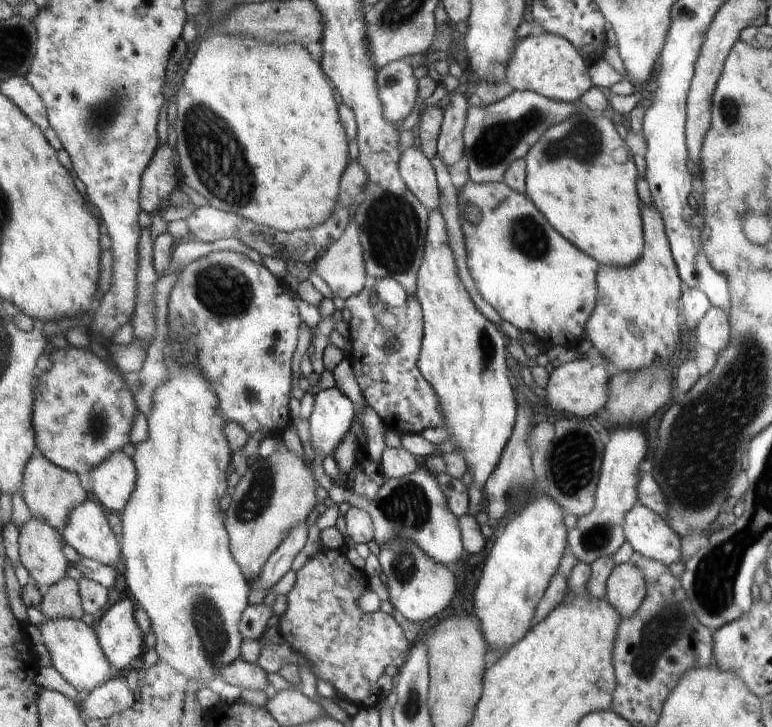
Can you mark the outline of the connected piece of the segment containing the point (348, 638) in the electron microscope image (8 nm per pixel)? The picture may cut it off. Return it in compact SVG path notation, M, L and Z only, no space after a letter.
M325 546L316 552L315 556L308 559L305 564L296 571L296 582L286 595L288 608L279 617L278 631L292 649L297 649L306 656L311 672L317 680L326 680L332 684L335 692L342 694L346 700L350 700L357 707L372 709L380 704L383 693L378 688L378 678L386 670L386 666L402 668L407 661L408 645L404 638L402 628L398 628L394 616L390 616L381 610L376 612L362 612L358 608L358 598L368 586L368 576L364 569L354 568L346 554L340 549L330 549Z

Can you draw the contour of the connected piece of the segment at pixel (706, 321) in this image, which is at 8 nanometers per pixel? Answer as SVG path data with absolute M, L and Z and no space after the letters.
M711 306L694 330L695 341L718 354L730 342L729 314Z

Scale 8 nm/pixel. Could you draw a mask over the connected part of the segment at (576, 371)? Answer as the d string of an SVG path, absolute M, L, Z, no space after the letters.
M587 357L575 359L563 363L549 374L545 400L554 410L560 410L578 419L587 419L588 416L596 416L596 412L605 408L610 398L609 382L610 378L604 365L591 364Z

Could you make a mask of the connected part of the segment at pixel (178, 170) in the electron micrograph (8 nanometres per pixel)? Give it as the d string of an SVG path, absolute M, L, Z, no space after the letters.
M164 142L143 178L143 210L150 220L168 206L170 196L176 188L184 186L186 178L178 148L171 148L169 142Z

